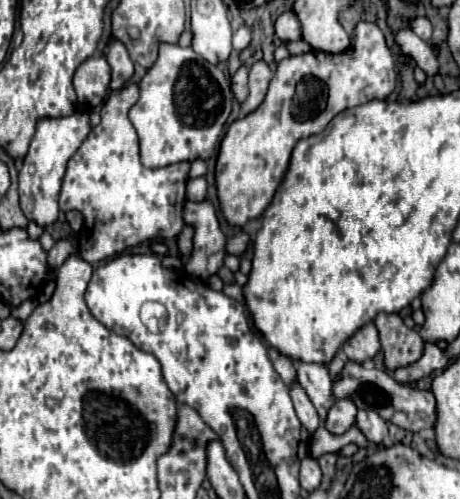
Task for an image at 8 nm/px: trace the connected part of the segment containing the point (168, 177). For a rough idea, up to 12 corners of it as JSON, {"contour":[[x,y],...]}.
{"contour":[[134,83],[70,157],[60,209],[98,263],[174,239],[190,163],[140,163]]}

